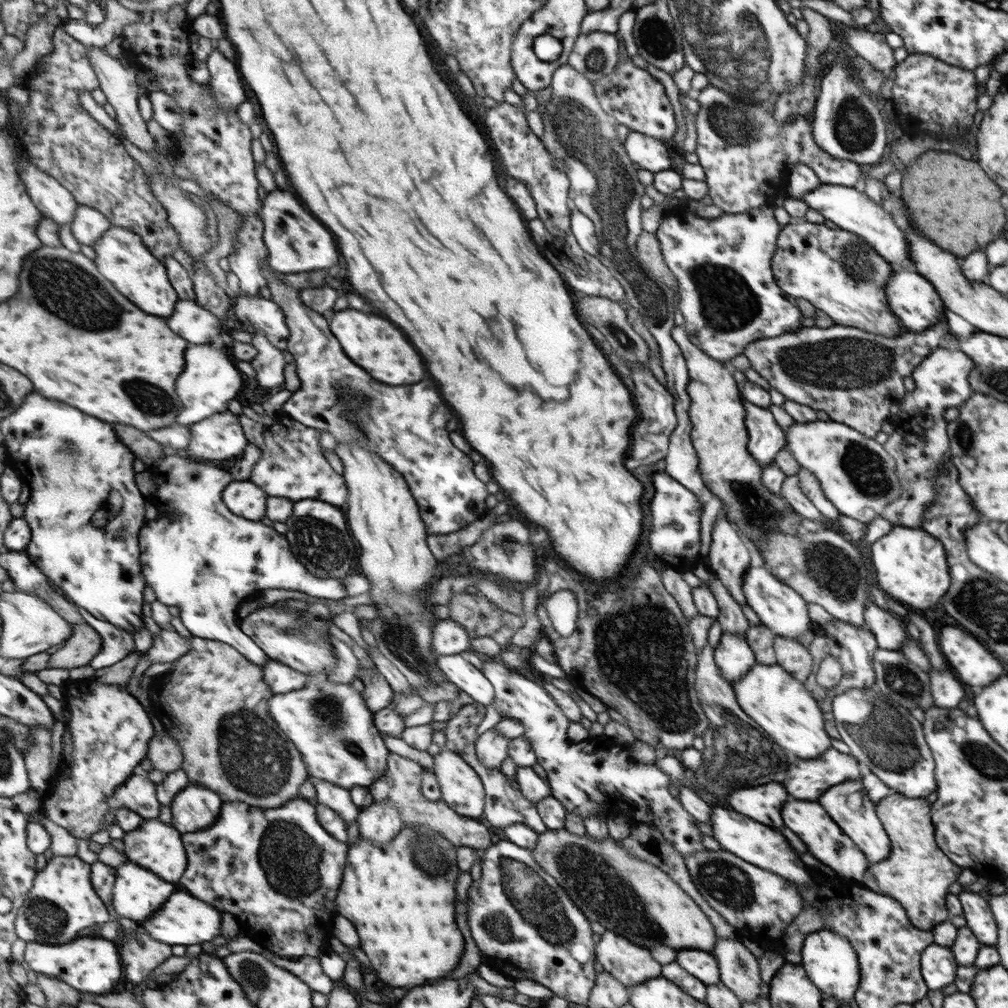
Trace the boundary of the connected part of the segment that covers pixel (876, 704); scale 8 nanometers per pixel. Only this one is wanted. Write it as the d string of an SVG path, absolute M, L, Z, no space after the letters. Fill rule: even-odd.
M872 687L867 689L847 689L841 694L834 696L832 698L831 714L835 726L837 726L837 730L839 730L839 734L841 734L841 738L843 738L843 742L849 746L851 756L853 756L859 763L866 764L869 769L869 773L877 776L879 780L890 788L890 790L893 790L895 793L901 793L903 796L913 798L923 798L923 796L927 796L929 792L936 790L936 780L933 780L934 761L932 760L931 750L929 750L928 746L925 746L925 742L923 742L923 726L920 724L920 721L911 716L910 711L906 708L903 708L900 704L897 704L897 702L889 699L884 694L881 694L876 687Z

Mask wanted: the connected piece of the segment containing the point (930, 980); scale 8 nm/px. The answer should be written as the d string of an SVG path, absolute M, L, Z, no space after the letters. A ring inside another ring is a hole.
M931 943L920 956L920 972L928 990L940 990L956 978L959 965L950 947Z

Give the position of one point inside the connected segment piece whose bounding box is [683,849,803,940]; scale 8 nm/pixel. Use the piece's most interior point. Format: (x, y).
(744, 896)

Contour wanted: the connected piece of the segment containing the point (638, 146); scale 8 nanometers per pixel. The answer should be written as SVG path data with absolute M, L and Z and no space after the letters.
M630 131L623 144L629 160L645 172L650 174L670 168L669 154L662 141Z

